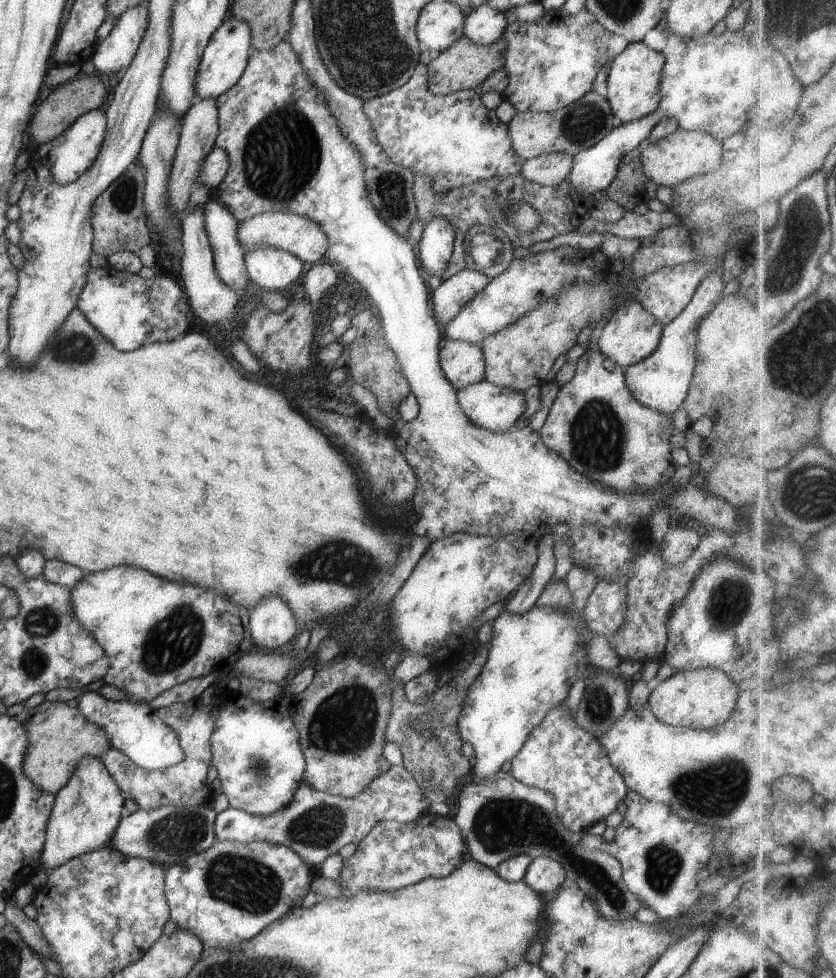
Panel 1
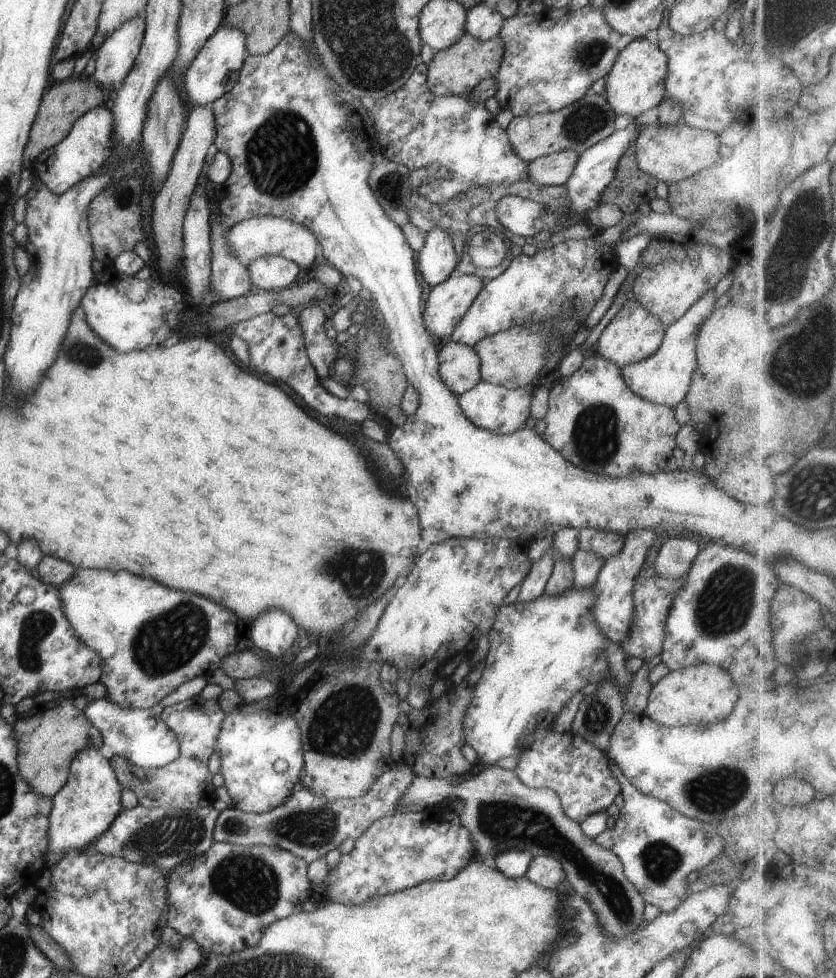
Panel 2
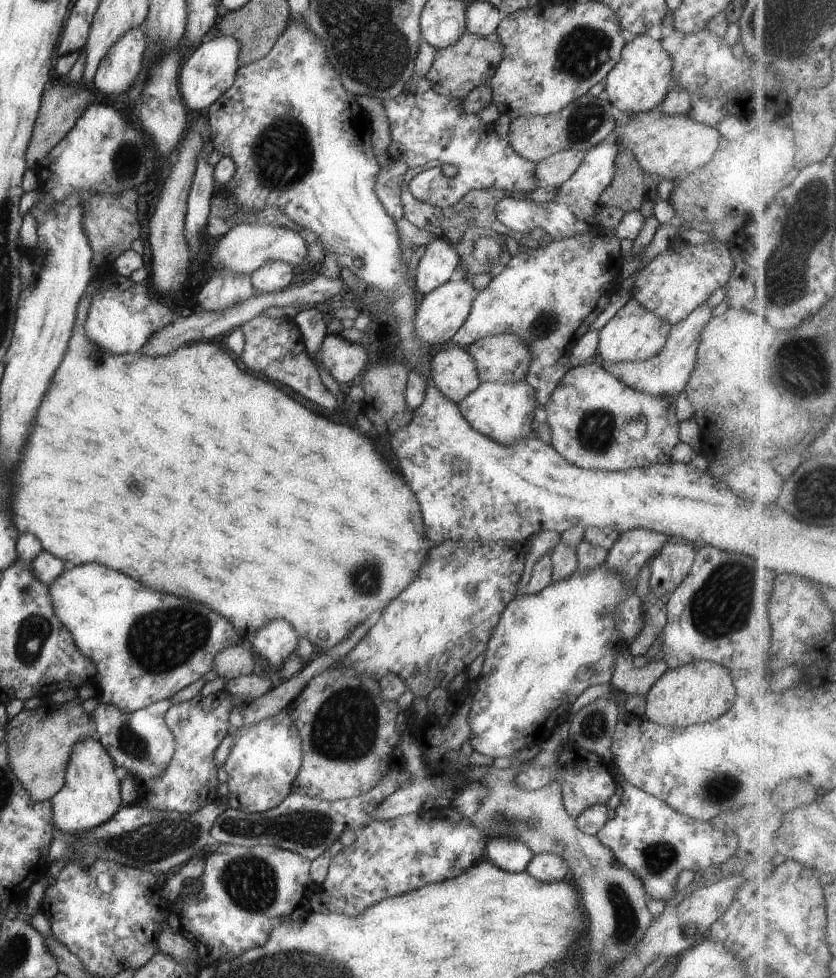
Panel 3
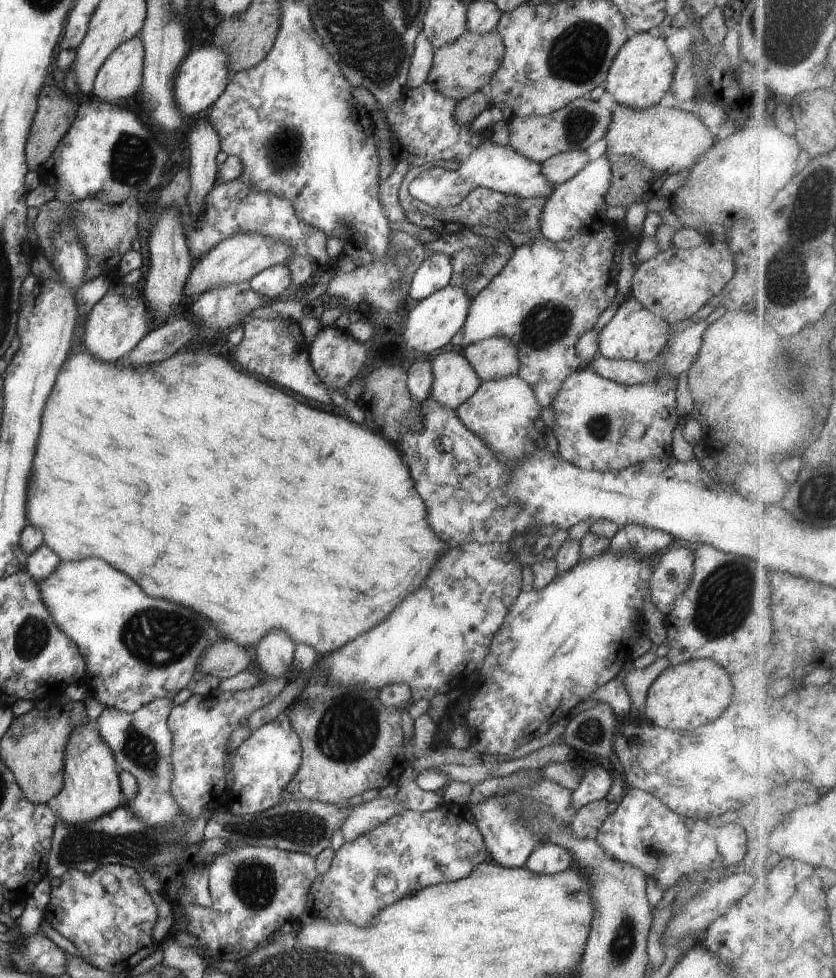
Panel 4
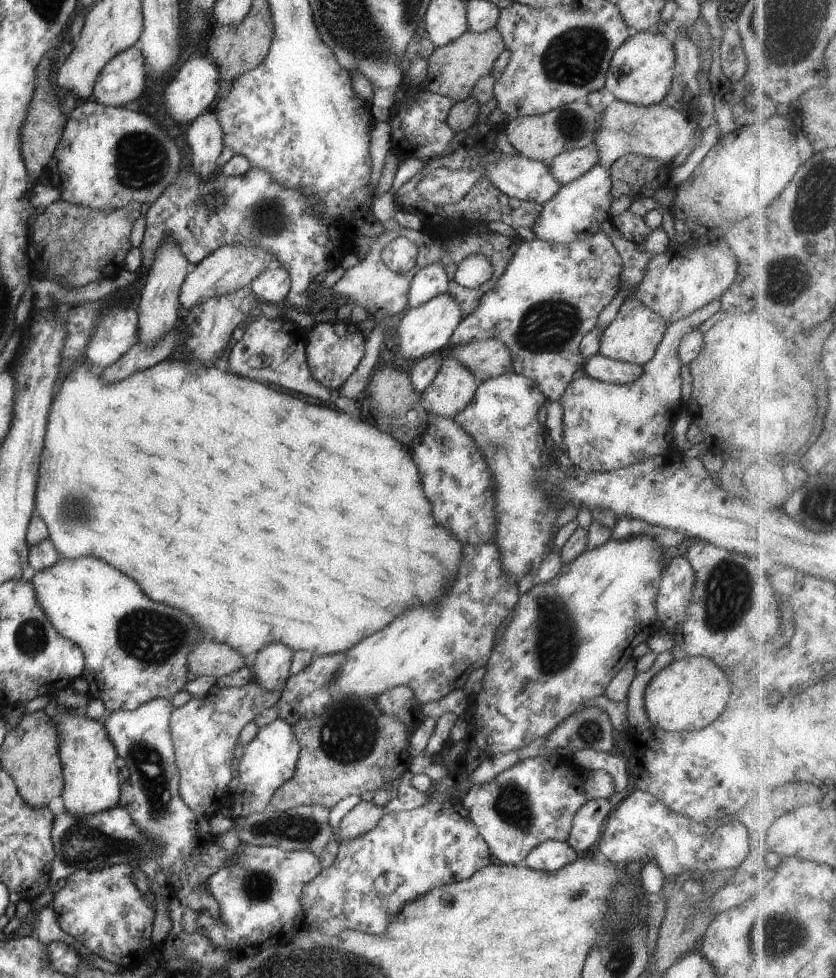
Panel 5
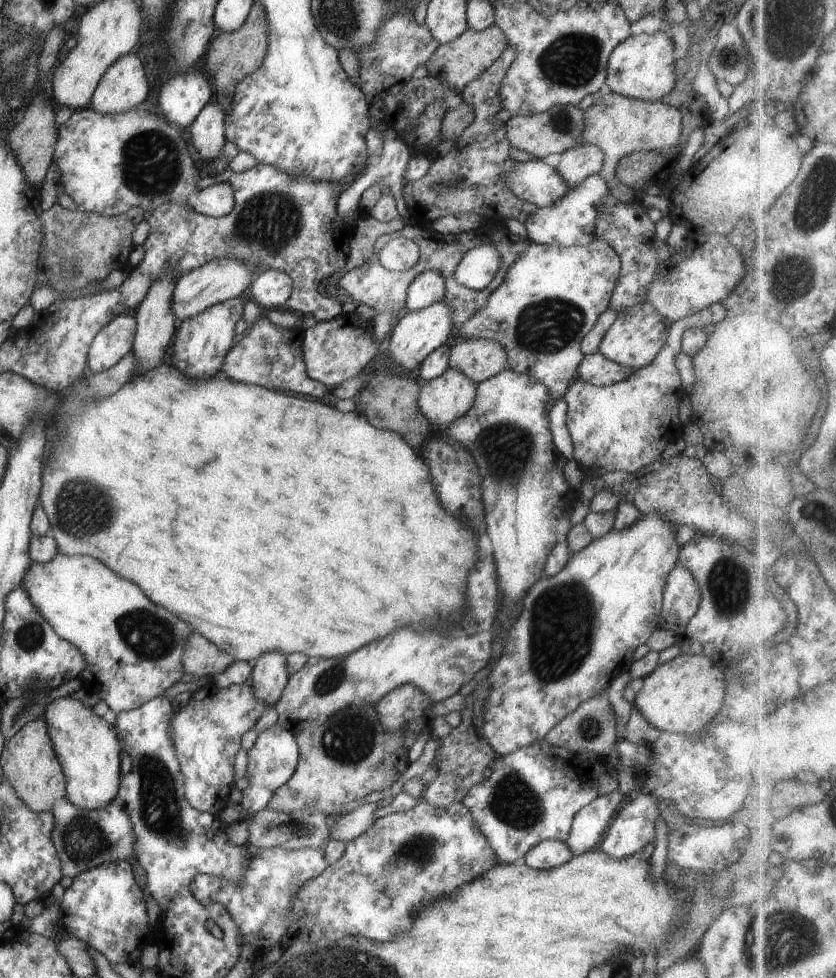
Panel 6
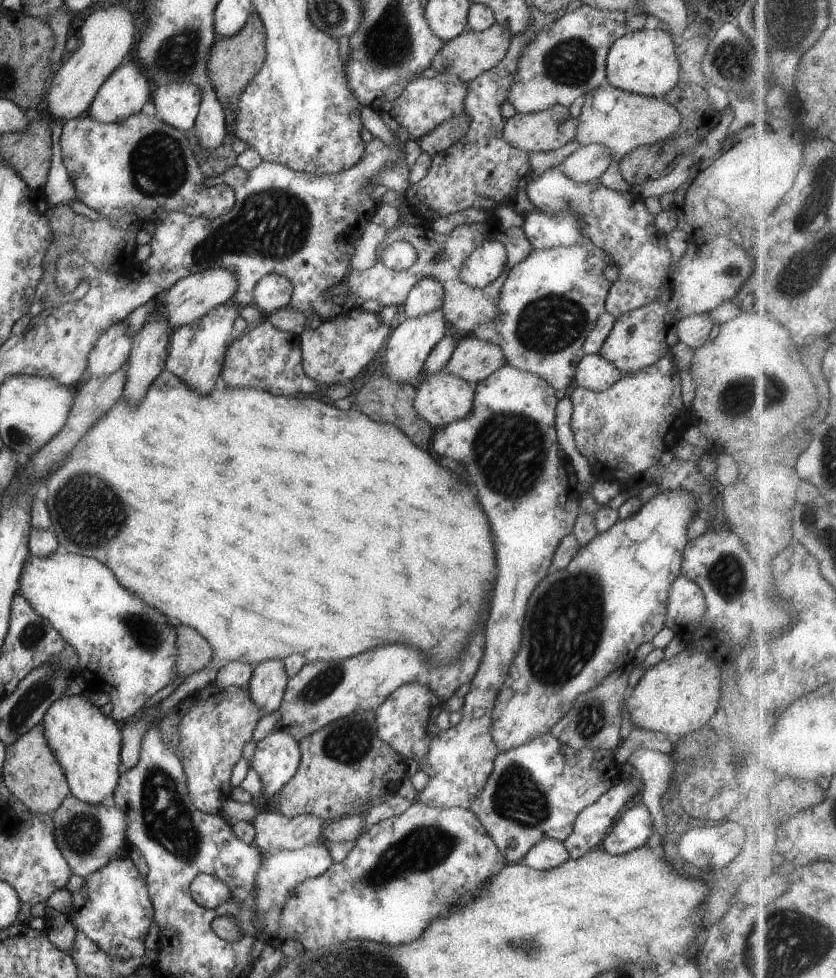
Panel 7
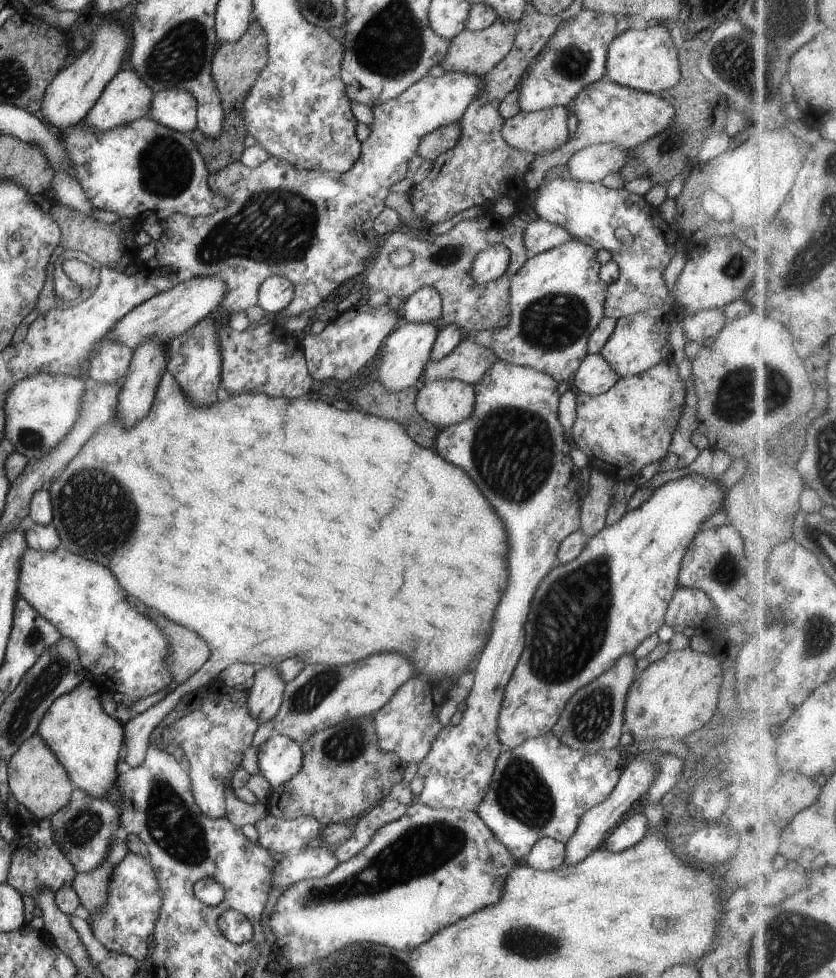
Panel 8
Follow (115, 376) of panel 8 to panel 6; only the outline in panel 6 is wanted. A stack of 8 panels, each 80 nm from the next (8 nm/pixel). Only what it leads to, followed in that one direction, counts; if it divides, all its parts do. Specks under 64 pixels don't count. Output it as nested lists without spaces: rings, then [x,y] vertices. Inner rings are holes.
[[[134,312],[118,314],[112,318],[92,343],[87,357],[87,369],[91,373],[100,373],[116,366],[133,348],[137,328]]]

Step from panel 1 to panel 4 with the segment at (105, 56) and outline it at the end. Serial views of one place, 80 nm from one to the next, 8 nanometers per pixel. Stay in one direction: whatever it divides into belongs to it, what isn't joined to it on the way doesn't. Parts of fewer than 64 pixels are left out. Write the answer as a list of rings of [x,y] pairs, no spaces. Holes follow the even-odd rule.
[[[139,36],[117,46],[98,69],[91,96],[107,103],[134,96],[142,84],[144,55]]]

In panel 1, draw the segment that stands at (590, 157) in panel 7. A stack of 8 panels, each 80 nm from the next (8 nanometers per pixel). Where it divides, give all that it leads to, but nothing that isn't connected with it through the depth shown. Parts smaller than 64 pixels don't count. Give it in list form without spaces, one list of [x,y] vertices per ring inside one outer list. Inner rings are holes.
[[[548,153],[526,159],[521,175],[540,186],[556,186],[567,180],[573,167],[573,156],[568,153]]]

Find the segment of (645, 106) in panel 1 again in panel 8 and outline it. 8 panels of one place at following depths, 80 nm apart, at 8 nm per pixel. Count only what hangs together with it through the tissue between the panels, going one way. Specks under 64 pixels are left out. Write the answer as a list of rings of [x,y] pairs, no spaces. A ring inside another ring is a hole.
[[[660,23],[643,30],[627,29],[620,36],[614,37],[607,48],[605,65],[603,76],[606,80],[650,94],[660,94],[663,90],[676,86],[681,77],[678,46],[672,41],[668,29]]]

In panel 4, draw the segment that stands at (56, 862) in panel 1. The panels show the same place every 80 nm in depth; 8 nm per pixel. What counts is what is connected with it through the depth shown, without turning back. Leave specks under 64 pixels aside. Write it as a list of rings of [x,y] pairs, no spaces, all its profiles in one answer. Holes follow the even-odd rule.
[[[78,725],[68,735],[64,751],[64,782],[57,794],[60,820],[67,825],[78,825],[96,820],[122,805],[119,771],[110,747],[92,725]]]

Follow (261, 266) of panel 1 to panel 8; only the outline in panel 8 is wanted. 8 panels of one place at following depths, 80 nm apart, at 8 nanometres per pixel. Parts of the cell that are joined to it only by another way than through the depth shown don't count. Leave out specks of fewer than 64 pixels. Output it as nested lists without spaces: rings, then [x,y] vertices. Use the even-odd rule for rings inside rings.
[[[274,275],[268,277],[258,291],[258,306],[266,313],[276,316],[281,313],[292,302],[296,293],[295,286],[286,277]]]

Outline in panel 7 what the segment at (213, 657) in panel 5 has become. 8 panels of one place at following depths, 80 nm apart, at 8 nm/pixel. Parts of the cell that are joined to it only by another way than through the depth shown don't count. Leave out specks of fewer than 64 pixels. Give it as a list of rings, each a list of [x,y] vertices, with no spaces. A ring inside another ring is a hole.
[[[176,625],[176,666],[175,670],[180,678],[186,678],[198,672],[210,662],[213,655],[210,643],[192,627]]]

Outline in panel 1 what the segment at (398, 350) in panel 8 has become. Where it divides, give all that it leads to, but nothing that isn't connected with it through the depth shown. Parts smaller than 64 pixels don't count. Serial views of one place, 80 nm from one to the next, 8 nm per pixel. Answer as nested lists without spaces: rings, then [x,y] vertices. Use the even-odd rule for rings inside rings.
[[[464,269],[444,279],[432,288],[433,317],[444,328],[490,282],[491,277],[479,271]]]

